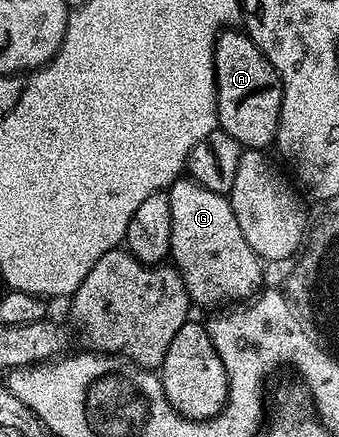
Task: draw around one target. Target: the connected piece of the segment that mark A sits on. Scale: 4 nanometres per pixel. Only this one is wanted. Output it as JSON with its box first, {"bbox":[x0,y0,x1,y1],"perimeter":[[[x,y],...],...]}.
{"bbox":[215,29,283,149],"perimeter":[[[224,29],[215,42],[218,130],[229,133],[245,149],[267,149],[275,141],[283,86],[265,53],[242,30],[235,30]]]}

